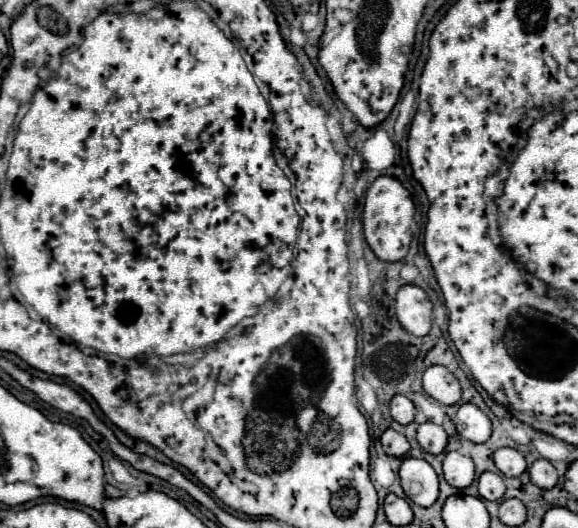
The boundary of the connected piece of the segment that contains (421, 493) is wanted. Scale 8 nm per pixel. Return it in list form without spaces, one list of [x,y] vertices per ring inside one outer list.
[[[404,457],[400,465],[400,483],[404,495],[420,507],[430,507],[438,497],[438,475],[426,459]]]

